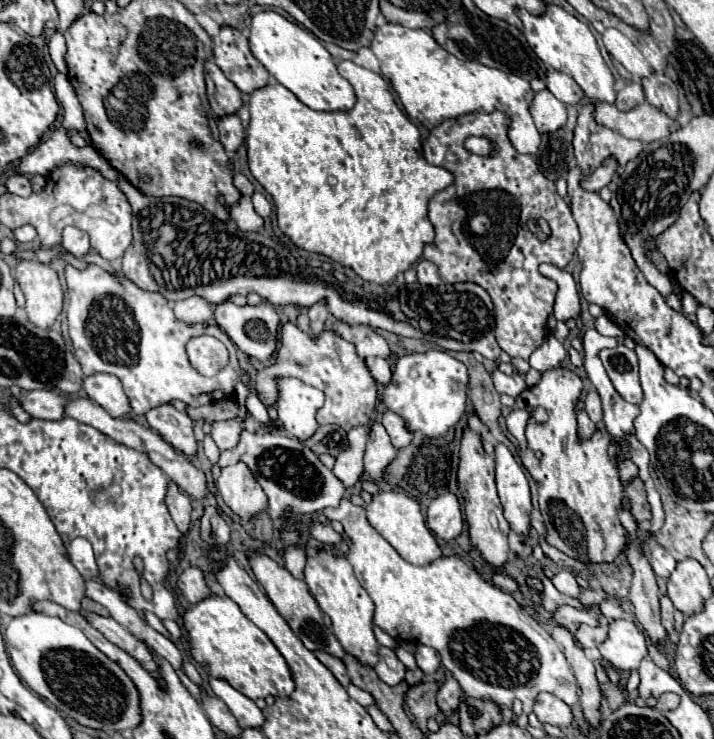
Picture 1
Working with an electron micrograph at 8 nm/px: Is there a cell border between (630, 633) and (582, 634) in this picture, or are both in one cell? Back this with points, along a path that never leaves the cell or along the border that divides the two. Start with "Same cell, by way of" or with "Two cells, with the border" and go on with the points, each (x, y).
Two cells, with the border (596, 651), (597, 647), (600, 647), (607, 638), (609, 632), (609, 621)

